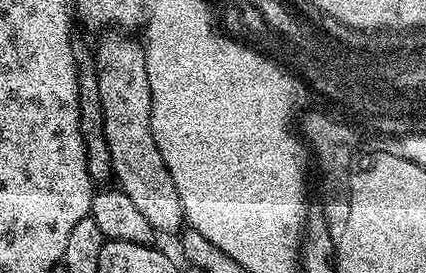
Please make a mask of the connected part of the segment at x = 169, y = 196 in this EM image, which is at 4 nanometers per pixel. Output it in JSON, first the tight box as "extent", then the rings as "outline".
{"extent":[94,33,184,233],"outline":[[[107,33],[94,48],[95,72],[97,73],[97,89],[101,93],[101,109],[105,117],[105,141],[109,145],[111,158],[111,174],[119,190],[128,195],[130,201],[137,205],[155,232],[179,233],[184,230],[183,206],[181,193],[177,193],[177,185],[173,185],[173,177],[169,177],[169,169],[161,157],[161,149],[157,149],[157,141],[151,132],[151,90],[149,89],[149,69],[143,52],[144,44],[130,39],[127,33]]]}

